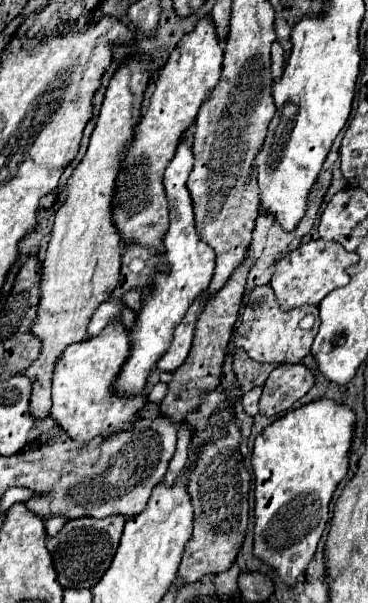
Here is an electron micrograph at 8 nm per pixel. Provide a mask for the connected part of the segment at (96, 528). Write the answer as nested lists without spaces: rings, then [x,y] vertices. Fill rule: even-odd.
[[[114,515],[106,519],[94,519],[94,517],[82,517],[82,519],[70,519],[62,531],[46,541],[48,551],[52,551],[52,561],[54,569],[58,575],[58,581],[62,587],[92,587],[98,583],[98,579],[104,575],[106,567],[112,561],[112,553],[116,553],[122,527],[124,527],[124,517]]]

